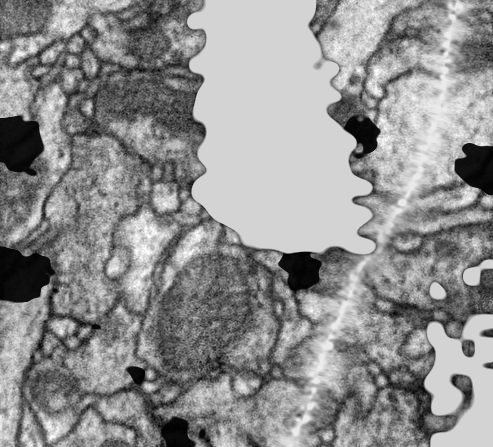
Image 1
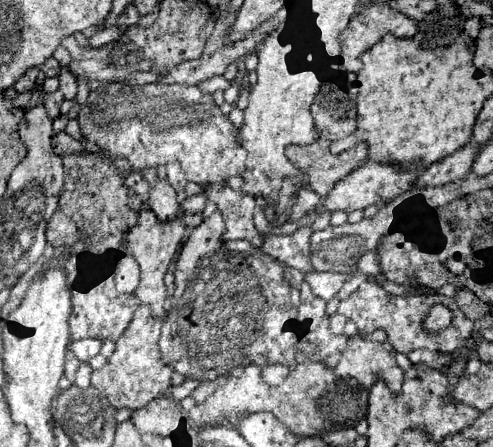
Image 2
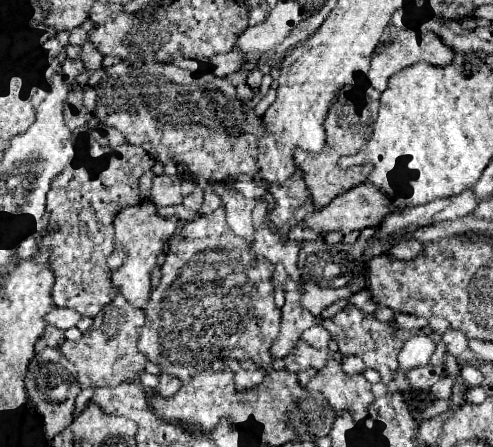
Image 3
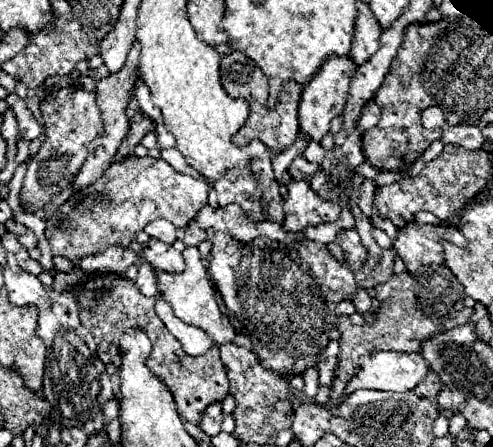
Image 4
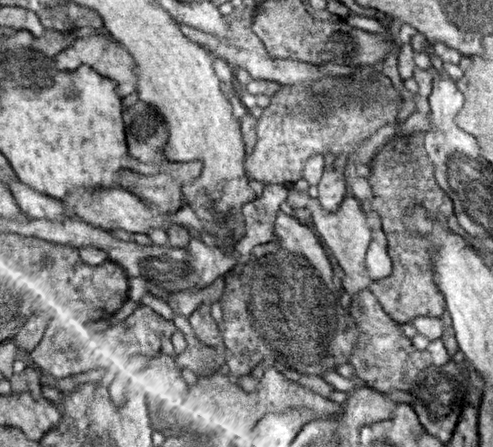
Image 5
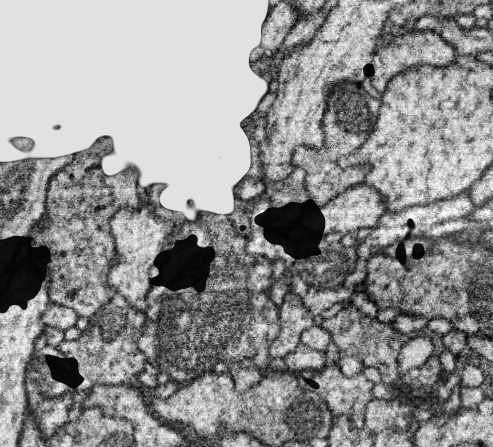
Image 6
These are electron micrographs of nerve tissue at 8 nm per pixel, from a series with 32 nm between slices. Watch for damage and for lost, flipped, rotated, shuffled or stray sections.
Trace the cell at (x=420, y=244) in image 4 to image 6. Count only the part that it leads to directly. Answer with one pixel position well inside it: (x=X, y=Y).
(x=347, y=396)

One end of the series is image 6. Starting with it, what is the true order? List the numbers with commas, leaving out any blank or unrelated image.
6, 3, 1, 2, 5, 4

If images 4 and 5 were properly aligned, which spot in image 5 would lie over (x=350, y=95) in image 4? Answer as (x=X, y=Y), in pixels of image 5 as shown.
(x=87, y=227)

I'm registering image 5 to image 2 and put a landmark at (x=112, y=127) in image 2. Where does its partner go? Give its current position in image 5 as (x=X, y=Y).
(x=369, y=112)

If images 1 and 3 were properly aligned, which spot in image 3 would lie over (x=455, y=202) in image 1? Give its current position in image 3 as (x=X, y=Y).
(x=453, y=209)

